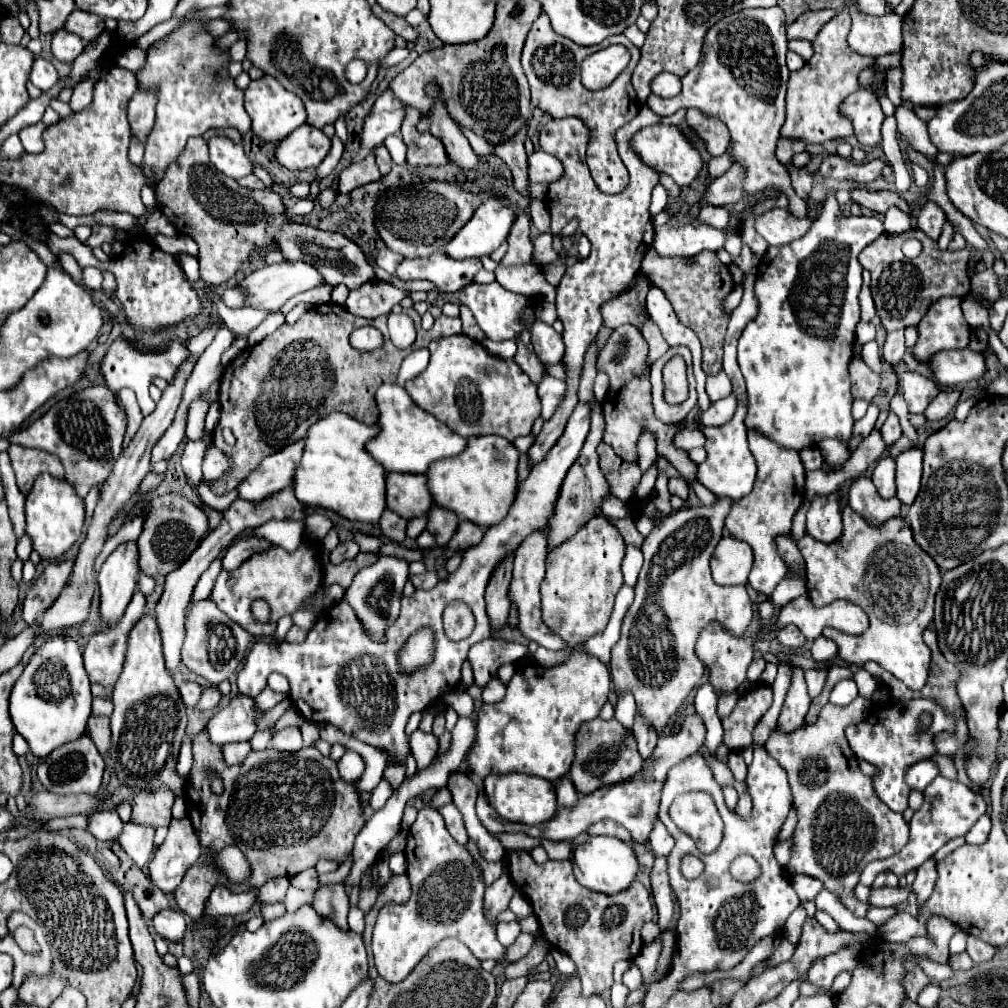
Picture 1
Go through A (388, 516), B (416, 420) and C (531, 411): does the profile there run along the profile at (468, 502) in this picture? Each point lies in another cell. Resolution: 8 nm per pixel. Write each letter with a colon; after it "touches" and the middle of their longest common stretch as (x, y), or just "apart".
A: apart
B: touches (447, 457)
C: touches (492, 434)

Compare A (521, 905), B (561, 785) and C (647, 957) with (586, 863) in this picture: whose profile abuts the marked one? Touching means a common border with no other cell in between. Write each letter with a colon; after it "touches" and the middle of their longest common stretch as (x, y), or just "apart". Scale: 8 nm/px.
A: apart
B: apart
C: apart

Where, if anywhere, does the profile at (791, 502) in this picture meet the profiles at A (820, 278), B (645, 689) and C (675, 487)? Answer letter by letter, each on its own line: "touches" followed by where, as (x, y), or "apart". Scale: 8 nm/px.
A: touches (773, 439)
B: touches (728, 513)
C: apart

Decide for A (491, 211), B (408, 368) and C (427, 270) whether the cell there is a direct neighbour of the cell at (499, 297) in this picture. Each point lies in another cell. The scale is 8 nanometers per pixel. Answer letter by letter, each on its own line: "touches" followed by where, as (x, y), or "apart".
A: apart
B: apart
C: touches (466, 285)

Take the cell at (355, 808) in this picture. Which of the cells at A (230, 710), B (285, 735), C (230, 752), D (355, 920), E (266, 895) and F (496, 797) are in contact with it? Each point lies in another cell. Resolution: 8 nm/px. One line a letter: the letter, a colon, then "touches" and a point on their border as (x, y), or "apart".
A: touches (210, 740)
B: touches (286, 750)
C: touches (234, 764)
D: apart
E: touches (273, 876)
F: apart

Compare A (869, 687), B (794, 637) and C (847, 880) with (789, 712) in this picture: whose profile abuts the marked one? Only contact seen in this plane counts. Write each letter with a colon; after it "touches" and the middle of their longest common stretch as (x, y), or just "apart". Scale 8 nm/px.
A: apart
B: apart
C: touches (791, 731)

